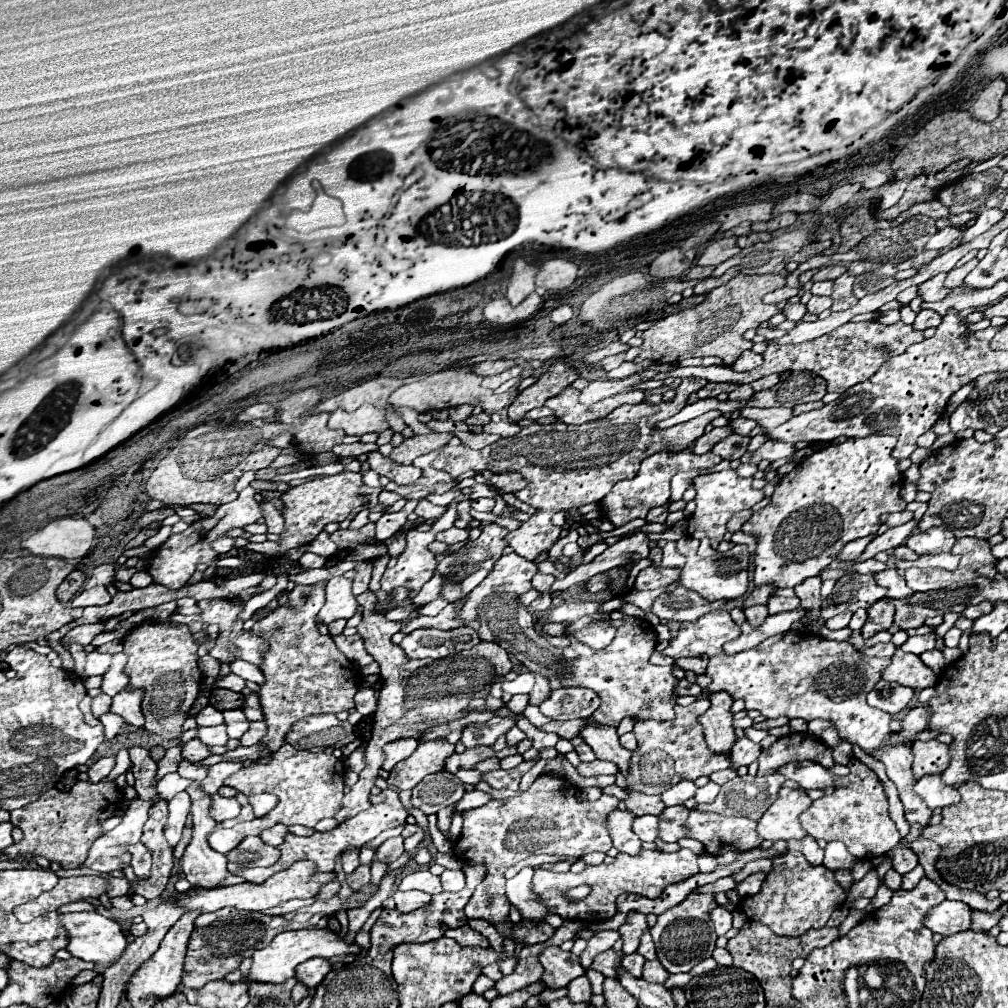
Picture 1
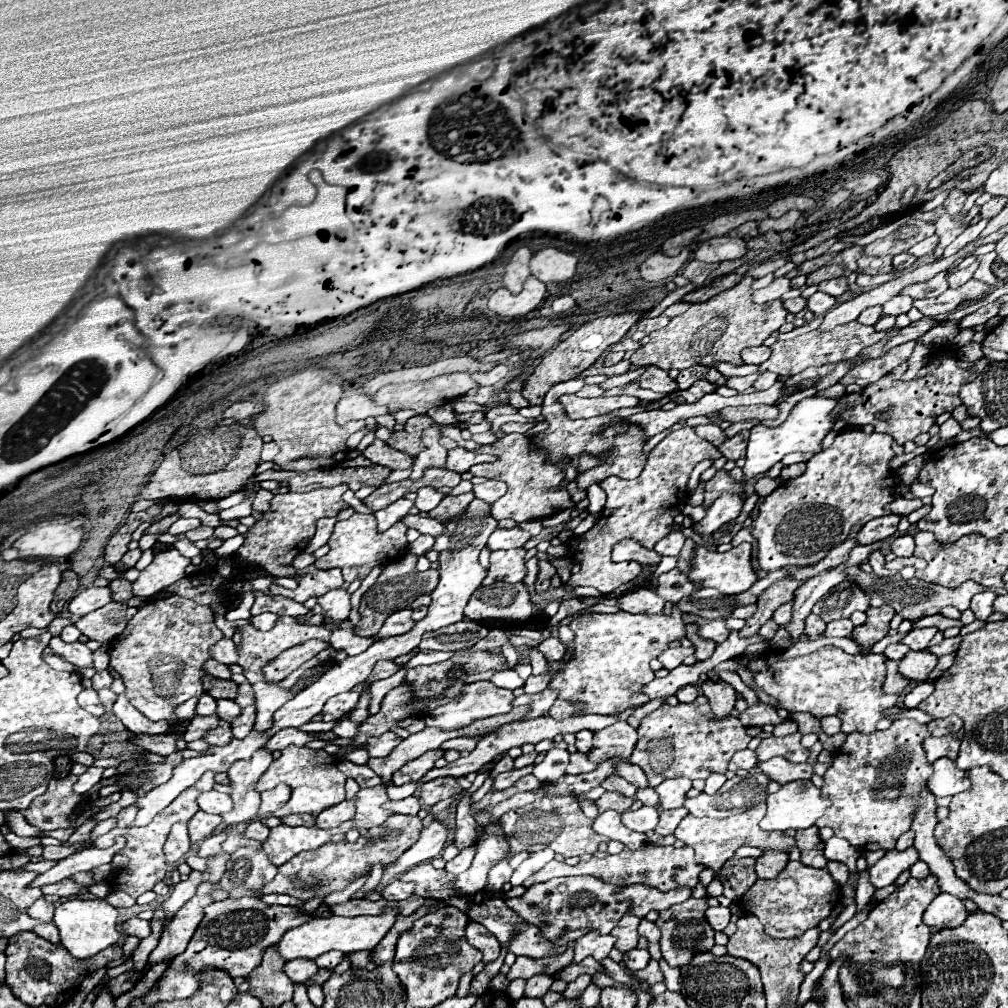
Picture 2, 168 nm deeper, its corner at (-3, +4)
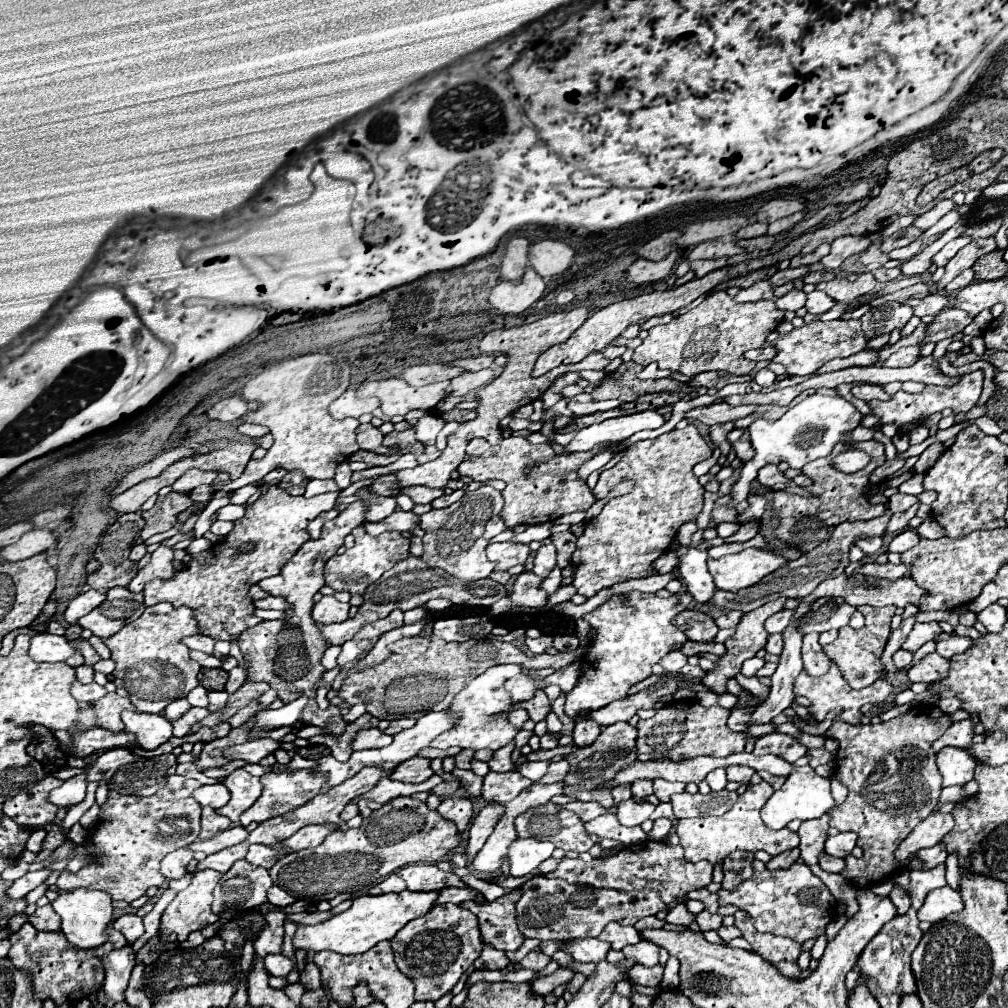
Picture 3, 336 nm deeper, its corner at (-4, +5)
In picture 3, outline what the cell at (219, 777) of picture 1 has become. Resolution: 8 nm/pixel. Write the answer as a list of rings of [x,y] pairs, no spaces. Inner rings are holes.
[[[170,776],[166,786],[160,788],[154,796],[134,796],[134,794],[124,796],[110,790],[106,802],[100,808],[96,828],[88,834],[86,840],[86,844],[94,844],[96,848],[100,848],[102,856],[94,856],[78,872],[72,874],[62,872],[56,886],[64,892],[80,886],[96,888],[108,892],[112,900],[126,900],[126,902],[144,896],[144,892],[150,886],[162,886],[166,880],[160,874],[162,858],[198,840],[202,808],[196,800],[192,800],[192,792],[198,786],[200,786],[198,780],[182,778],[180,782],[174,782]],[[176,818],[186,818],[190,824],[188,830],[170,824]]]

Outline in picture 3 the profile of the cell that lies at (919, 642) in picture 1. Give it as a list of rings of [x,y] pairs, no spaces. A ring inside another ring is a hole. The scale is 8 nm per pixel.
[[[930,622],[930,624],[916,624],[912,628],[912,632],[908,634],[906,642],[902,644],[902,650],[908,650],[908,652],[916,652],[922,644],[926,644],[928,640],[934,640],[936,636],[942,634],[942,628],[936,624],[936,622]]]

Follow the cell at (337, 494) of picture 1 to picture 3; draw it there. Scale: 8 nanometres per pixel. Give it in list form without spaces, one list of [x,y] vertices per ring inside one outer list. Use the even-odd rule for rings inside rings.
[[[270,486],[254,504],[246,506],[246,514],[234,520],[232,532],[210,550],[196,554],[186,570],[176,572],[168,580],[150,580],[144,586],[144,604],[170,602],[174,608],[188,606],[194,610],[198,630],[214,640],[236,640],[244,632],[246,616],[252,616],[252,598],[248,590],[264,578],[280,574],[282,566],[310,538],[306,526],[324,510],[332,510],[338,492],[326,492],[314,498],[292,496],[278,486]]]

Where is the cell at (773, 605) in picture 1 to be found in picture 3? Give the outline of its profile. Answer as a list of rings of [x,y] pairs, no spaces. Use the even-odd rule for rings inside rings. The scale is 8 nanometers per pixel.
[[[780,610],[780,612],[776,612],[774,616],[770,616],[768,620],[766,620],[766,624],[764,624],[764,630],[768,632],[768,634],[774,634],[774,632],[784,632],[784,628],[788,626],[788,622],[790,622],[790,618],[792,618],[792,610],[790,612],[786,612],[786,610]]]

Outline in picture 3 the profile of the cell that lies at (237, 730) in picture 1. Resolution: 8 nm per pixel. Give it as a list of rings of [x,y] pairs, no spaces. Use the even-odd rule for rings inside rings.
[[[208,692],[208,710],[210,712],[216,712],[216,710],[222,710],[226,706],[226,700],[228,700],[228,692]]]

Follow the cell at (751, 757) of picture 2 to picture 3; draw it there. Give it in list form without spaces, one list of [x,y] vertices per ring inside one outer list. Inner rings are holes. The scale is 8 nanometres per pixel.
[[[730,766],[726,772],[728,772],[728,780],[738,782],[738,784],[748,784],[754,774],[754,770],[746,766]]]

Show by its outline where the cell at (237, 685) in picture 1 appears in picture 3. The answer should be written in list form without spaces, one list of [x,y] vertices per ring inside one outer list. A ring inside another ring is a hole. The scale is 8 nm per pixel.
[[[190,652],[190,656],[192,656],[200,666],[208,666],[208,668],[218,668],[218,666],[222,666],[222,662],[220,662],[216,656],[212,656],[212,654],[204,654],[204,652]]]

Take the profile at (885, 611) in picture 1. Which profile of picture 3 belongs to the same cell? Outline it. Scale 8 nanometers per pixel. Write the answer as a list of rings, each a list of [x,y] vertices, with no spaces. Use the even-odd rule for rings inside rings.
[[[858,606],[856,608],[858,612],[864,614],[866,618],[866,624],[860,628],[860,630],[854,630],[850,626],[844,626],[840,628],[838,632],[838,638],[824,646],[824,652],[826,656],[840,668],[840,672],[844,674],[846,682],[854,688],[854,690],[860,690],[860,688],[866,688],[870,684],[874,684],[876,680],[880,680],[884,676],[884,666],[880,662],[882,658],[882,652],[884,652],[884,646],[888,642],[888,636],[890,636],[890,620],[894,616],[894,606],[884,606],[884,608],[874,608],[874,606]]]

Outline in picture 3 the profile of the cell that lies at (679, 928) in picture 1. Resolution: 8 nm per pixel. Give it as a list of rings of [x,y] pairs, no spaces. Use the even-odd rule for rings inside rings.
[[[676,904],[670,912],[667,913],[665,921],[668,924],[682,924],[682,926],[690,926],[694,922],[694,916],[686,910],[684,904]]]

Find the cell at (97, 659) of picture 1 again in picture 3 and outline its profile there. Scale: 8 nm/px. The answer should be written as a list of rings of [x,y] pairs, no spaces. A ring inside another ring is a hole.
[[[48,632],[32,636],[30,658],[36,662],[66,662],[72,654],[74,648],[64,636],[52,636]]]

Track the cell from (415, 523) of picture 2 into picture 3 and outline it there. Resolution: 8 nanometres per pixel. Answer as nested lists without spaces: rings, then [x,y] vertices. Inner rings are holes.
[[[398,510],[398,512],[390,514],[388,518],[384,518],[382,522],[376,522],[376,524],[362,522],[362,526],[364,526],[364,530],[370,536],[378,536],[382,532],[408,532],[408,530],[412,530],[412,528],[418,526],[418,520],[420,518],[414,512],[402,512],[402,510]]]

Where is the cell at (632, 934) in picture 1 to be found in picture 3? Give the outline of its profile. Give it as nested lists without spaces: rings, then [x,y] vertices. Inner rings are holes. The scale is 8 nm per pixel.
[[[610,922],[598,938],[610,942],[610,946],[614,950],[622,950],[628,944],[638,944],[640,942],[640,934],[634,926],[622,926],[618,922]]]

